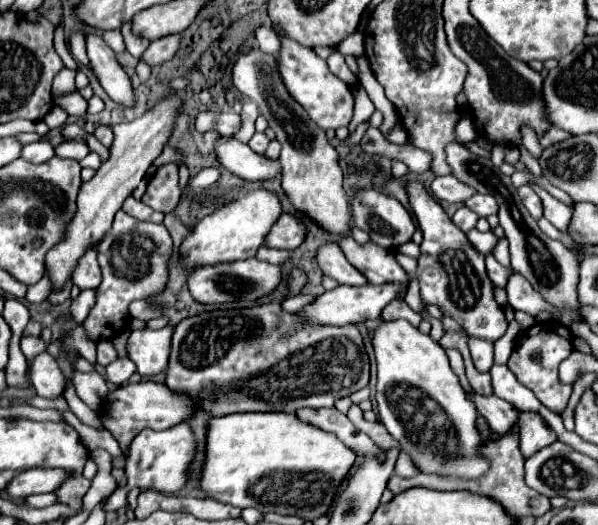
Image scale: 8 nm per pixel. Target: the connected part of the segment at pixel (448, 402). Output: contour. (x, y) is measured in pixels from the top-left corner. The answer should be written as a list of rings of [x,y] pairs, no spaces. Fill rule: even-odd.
[[[382,319],[380,325],[374,329],[372,345],[378,361],[378,383],[376,383],[378,419],[384,423],[388,433],[400,443],[400,449],[406,451],[424,473],[468,477],[468,479],[484,475],[488,461],[484,457],[478,457],[480,435],[474,425],[476,409],[472,407],[456,373],[452,371],[446,351],[430,335],[420,333],[404,319],[396,321]]]

